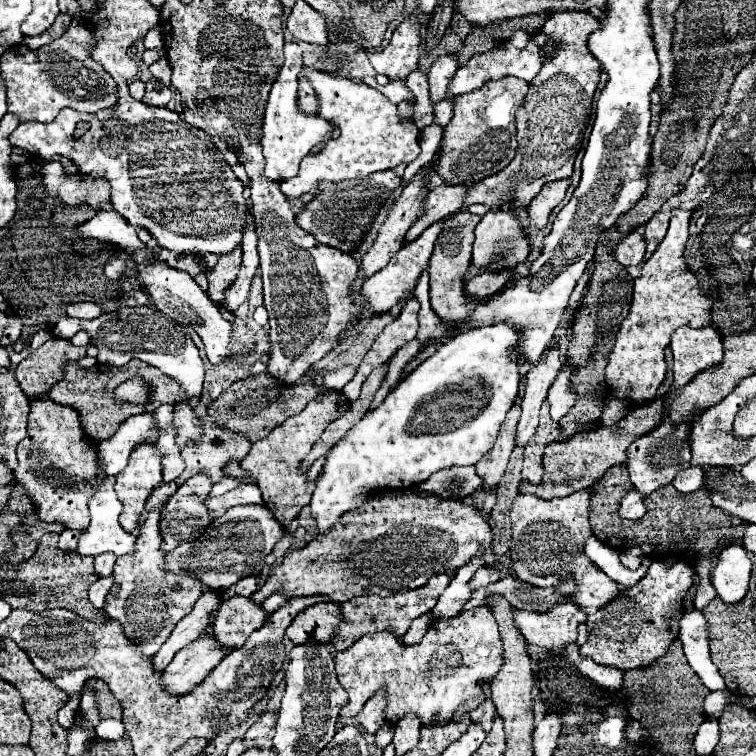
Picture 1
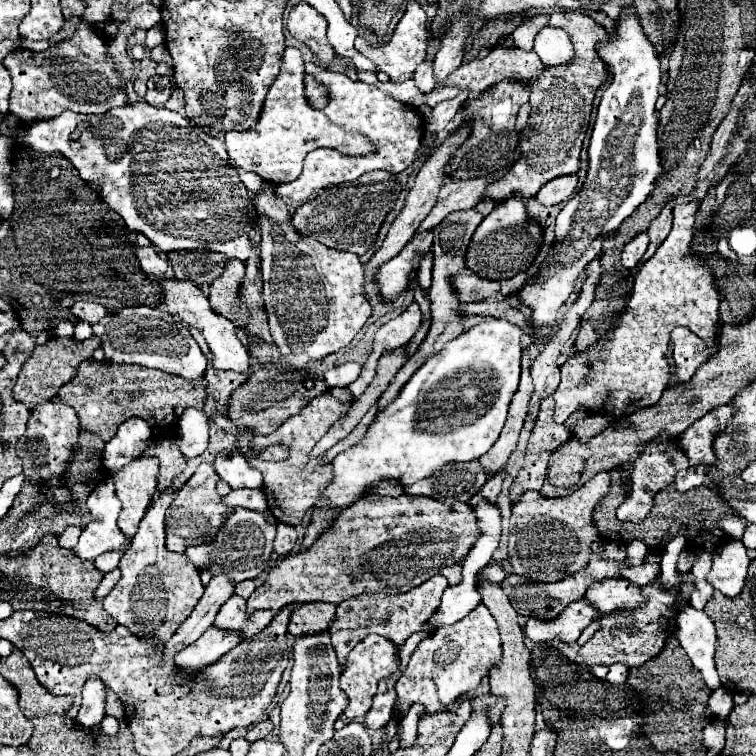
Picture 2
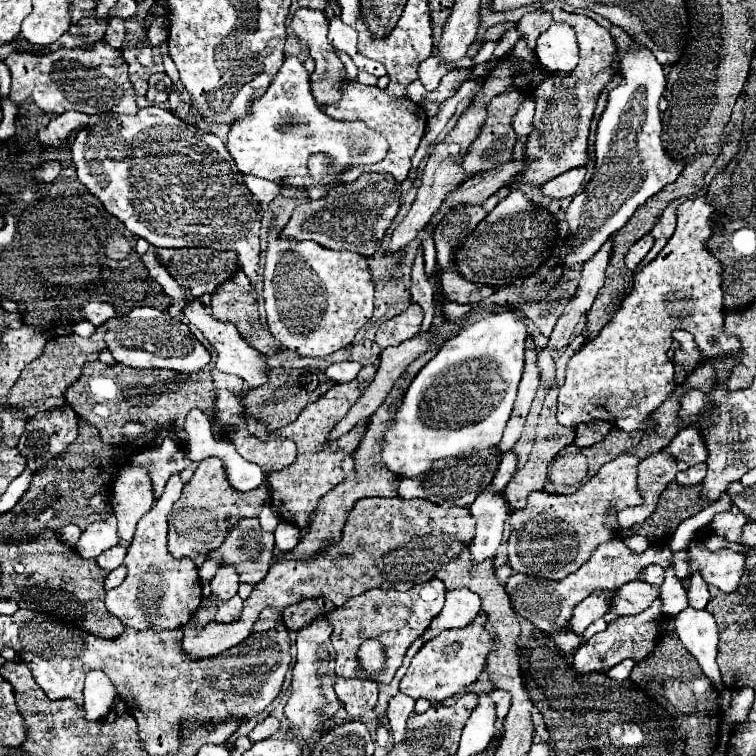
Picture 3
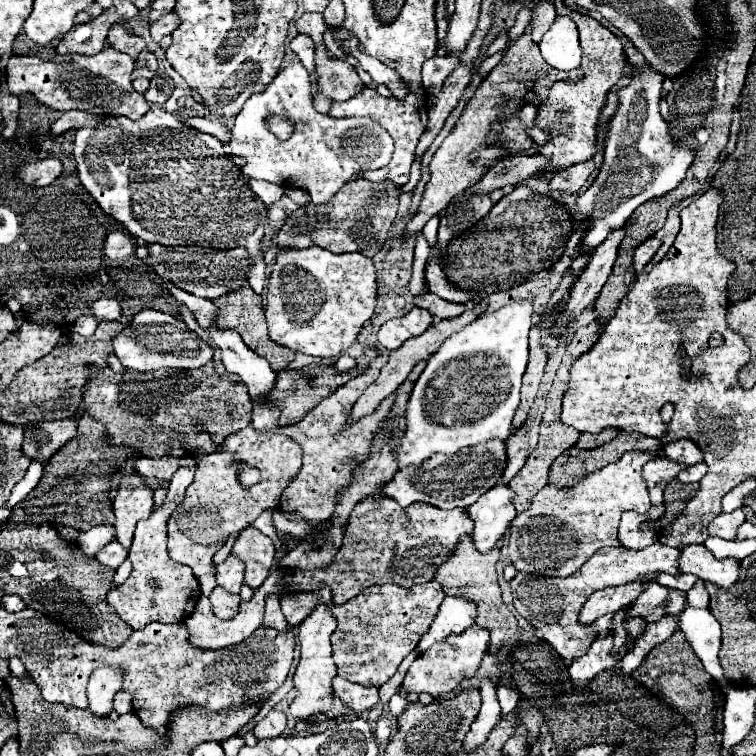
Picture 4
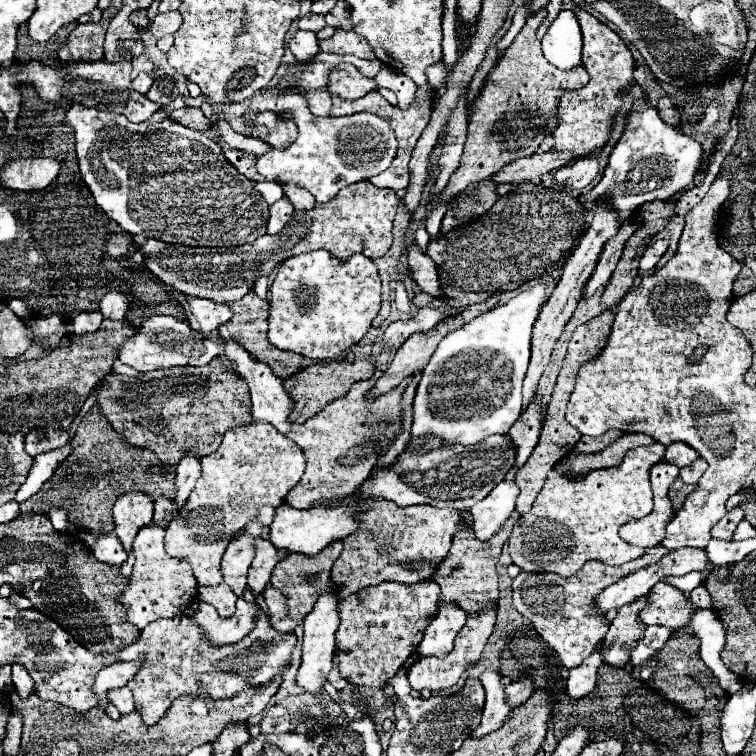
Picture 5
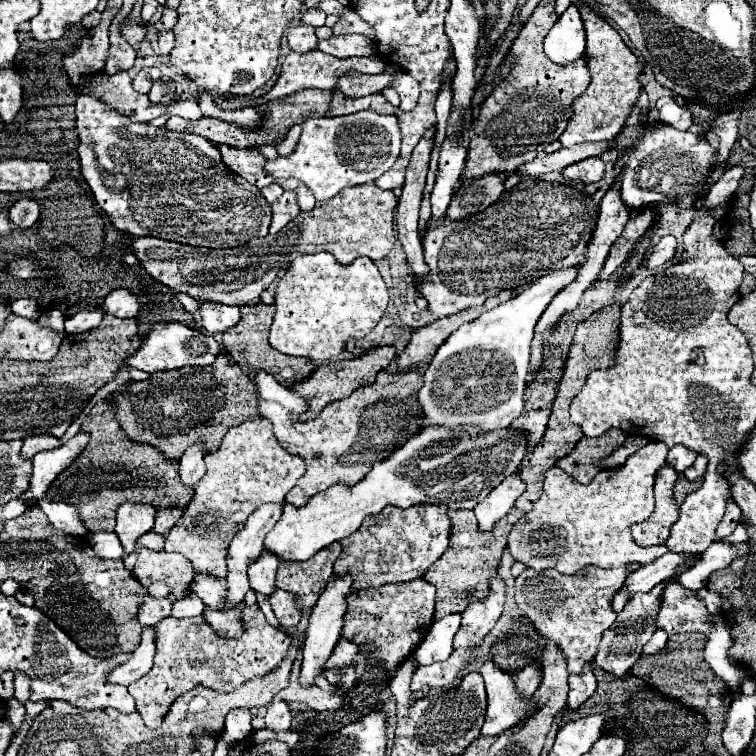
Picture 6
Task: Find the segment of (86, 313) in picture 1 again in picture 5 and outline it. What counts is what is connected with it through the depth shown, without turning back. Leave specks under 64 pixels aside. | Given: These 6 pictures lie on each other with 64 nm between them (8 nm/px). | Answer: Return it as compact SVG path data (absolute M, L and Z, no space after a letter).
M108 292L102 300L100 300L100 314L104 318L112 318L112 320L122 320L126 310L130 306L128 296L120 294L120 292Z

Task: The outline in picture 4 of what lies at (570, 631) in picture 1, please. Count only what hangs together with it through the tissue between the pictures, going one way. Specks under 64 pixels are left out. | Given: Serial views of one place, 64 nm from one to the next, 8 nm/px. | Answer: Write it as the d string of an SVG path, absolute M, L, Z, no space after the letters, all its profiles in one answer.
M646 574L624 586L604 588L600 592L594 592L586 600L584 608L580 610L580 624L592 624L596 618L600 618L604 614L614 614L620 608L626 608L644 590L644 584L650 582L654 576L656 574Z

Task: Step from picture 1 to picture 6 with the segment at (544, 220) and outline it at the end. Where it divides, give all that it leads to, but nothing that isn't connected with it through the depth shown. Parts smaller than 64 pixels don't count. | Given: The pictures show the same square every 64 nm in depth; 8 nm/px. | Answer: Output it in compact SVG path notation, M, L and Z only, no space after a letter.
M594 156L594 158L586 158L580 160L568 168L562 170L562 176L566 182L582 182L582 184L592 184L598 182L604 176L604 162Z

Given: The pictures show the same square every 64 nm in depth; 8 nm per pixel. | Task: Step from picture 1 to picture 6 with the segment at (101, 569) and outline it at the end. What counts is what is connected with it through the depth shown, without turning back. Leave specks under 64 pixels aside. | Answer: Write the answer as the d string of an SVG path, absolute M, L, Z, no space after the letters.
M114 532L90 534L88 542L92 544L92 550L96 552L96 556L100 556L104 560L122 560L126 556L124 548L122 548L122 544Z

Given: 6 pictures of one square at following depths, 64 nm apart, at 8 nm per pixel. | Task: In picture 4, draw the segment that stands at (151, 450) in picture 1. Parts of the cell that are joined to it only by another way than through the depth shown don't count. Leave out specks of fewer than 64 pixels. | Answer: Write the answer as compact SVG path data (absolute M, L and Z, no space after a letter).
M130 474L120 480L120 488L114 498L114 514L116 514L116 540L130 548L134 528L138 520L144 520L152 514L154 500L152 490L146 486L140 474Z

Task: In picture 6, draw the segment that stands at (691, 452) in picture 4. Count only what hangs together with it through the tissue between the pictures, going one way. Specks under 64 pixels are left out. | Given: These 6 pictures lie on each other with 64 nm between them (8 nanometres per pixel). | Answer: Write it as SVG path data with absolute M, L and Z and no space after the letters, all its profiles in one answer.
M678 444L678 446L674 446L674 448L668 450L666 462L668 462L676 472L682 474L682 472L696 460L696 456L698 456L698 454L690 454L688 448L684 448L682 444Z

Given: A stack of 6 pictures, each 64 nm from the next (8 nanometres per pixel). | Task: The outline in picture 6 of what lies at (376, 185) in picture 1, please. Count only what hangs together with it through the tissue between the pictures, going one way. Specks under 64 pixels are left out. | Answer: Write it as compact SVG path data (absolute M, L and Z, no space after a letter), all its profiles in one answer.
M374 184L352 186L340 190L332 200L316 202L314 210L300 212L276 236L254 238L236 248L196 248L162 238L136 238L132 252L138 256L146 272L164 286L176 288L196 300L218 304L256 304L260 292L266 290L288 264L302 254L330 252L340 264L352 262L356 256L382 260L392 250L394 238L394 212L396 196L392 190L380 190Z

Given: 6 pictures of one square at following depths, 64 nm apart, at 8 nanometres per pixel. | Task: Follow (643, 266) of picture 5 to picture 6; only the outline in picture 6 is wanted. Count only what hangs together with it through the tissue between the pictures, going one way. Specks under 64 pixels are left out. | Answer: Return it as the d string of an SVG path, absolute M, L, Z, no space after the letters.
M664 236L652 250L652 254L646 258L646 270L654 270L668 262L674 256L676 250L676 238L674 236Z

